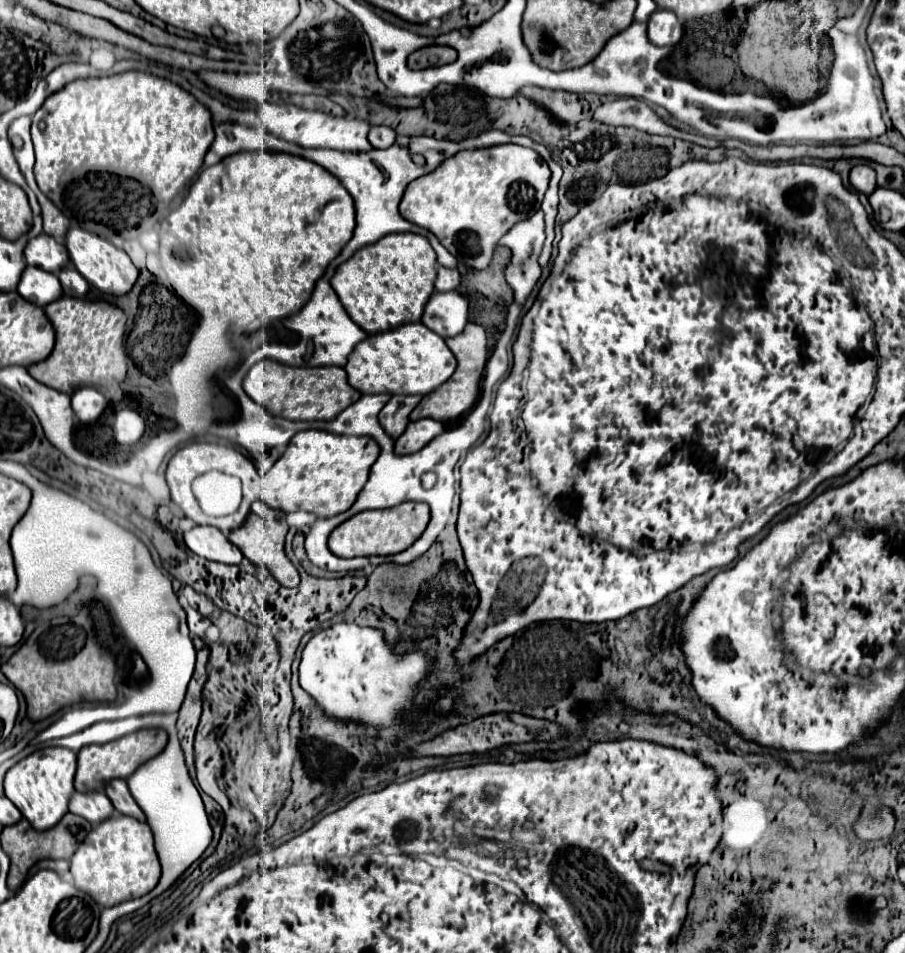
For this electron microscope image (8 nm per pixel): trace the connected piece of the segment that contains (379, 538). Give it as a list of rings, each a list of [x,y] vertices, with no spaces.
[[[401,503],[391,509],[361,511],[343,521],[329,535],[329,549],[337,557],[371,557],[371,555],[395,555],[411,547],[429,523],[429,505]]]

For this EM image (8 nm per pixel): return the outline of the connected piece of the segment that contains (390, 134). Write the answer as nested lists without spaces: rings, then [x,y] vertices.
[[[371,127],[369,131],[369,143],[375,147],[375,149],[383,149],[383,147],[389,147],[391,143],[395,143],[395,131],[391,127]]]

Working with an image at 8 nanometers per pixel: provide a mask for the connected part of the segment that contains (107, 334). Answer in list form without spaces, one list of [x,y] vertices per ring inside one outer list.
[[[59,297],[45,307],[51,319],[57,339],[53,353],[35,365],[29,365],[29,375],[61,393],[73,395],[79,387],[95,387],[109,399],[119,399],[117,391],[127,373],[127,353],[123,345],[125,337],[125,313],[107,301],[85,301],[77,297]]]

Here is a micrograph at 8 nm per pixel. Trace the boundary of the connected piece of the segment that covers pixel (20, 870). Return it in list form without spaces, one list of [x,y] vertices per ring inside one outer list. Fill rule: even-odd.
[[[73,813],[63,815],[63,819],[49,831],[35,831],[27,819],[21,819],[19,823],[5,827],[3,835],[1,835],[1,843],[3,843],[3,851],[7,851],[7,855],[11,859],[11,871],[9,871],[9,879],[7,879],[9,889],[13,893],[19,891],[21,885],[25,883],[27,871],[41,859],[71,859],[71,855],[75,853],[79,843],[83,843],[83,839],[87,837],[89,831],[91,831],[91,823],[87,823],[83,817],[77,817]]]

